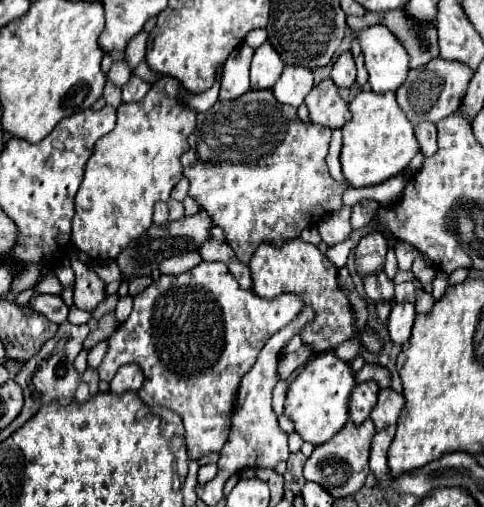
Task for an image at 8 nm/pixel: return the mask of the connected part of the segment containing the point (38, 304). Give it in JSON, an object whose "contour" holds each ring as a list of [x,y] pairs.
{"contour":[[[33,295],[23,307],[31,309],[31,311],[39,311],[41,315],[45,315],[53,323],[63,323],[69,313],[67,305],[57,295],[37,295],[37,297]]]}

